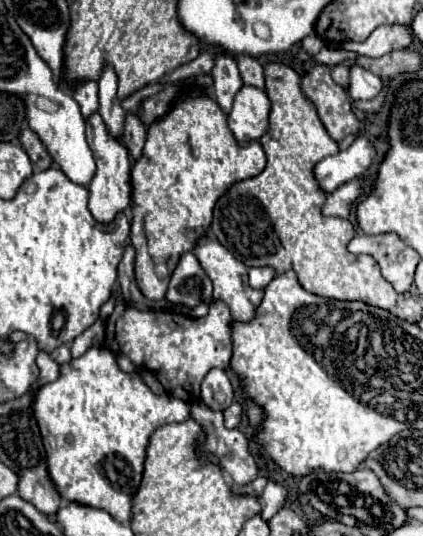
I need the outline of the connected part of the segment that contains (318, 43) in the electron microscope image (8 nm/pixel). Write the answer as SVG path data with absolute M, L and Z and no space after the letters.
M310 34L310 36L306 36L304 40L302 40L302 48L308 52L308 54L318 54L320 52L320 48L322 48L322 40L320 40L320 36L316 36L316 34Z

